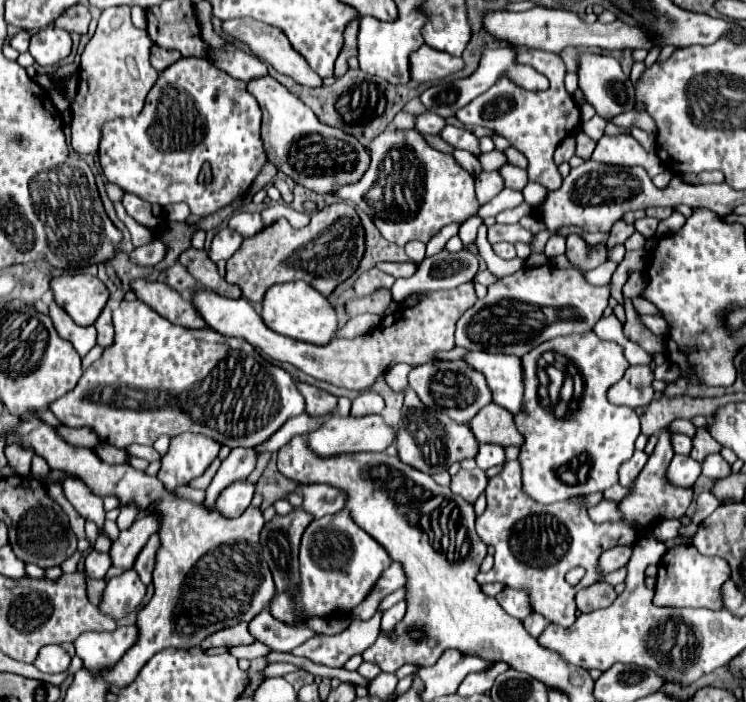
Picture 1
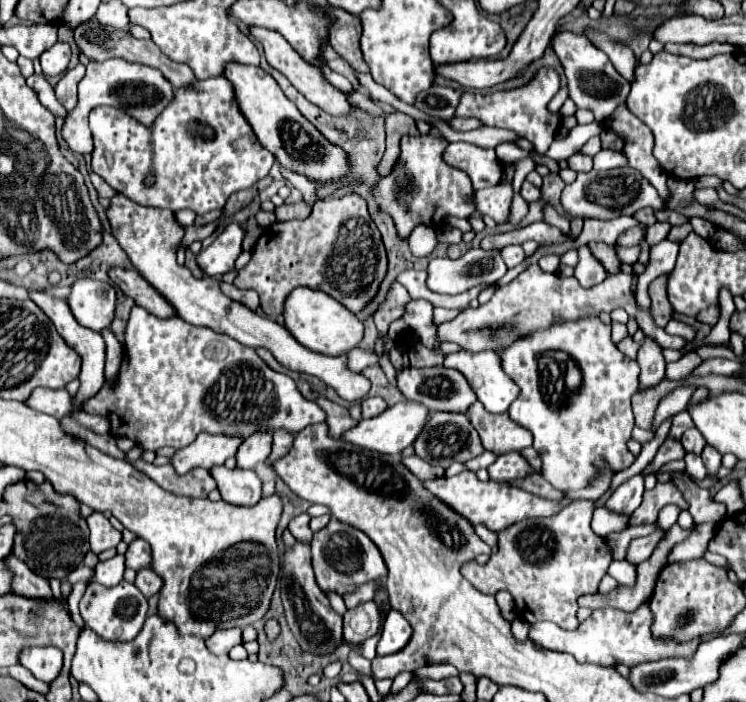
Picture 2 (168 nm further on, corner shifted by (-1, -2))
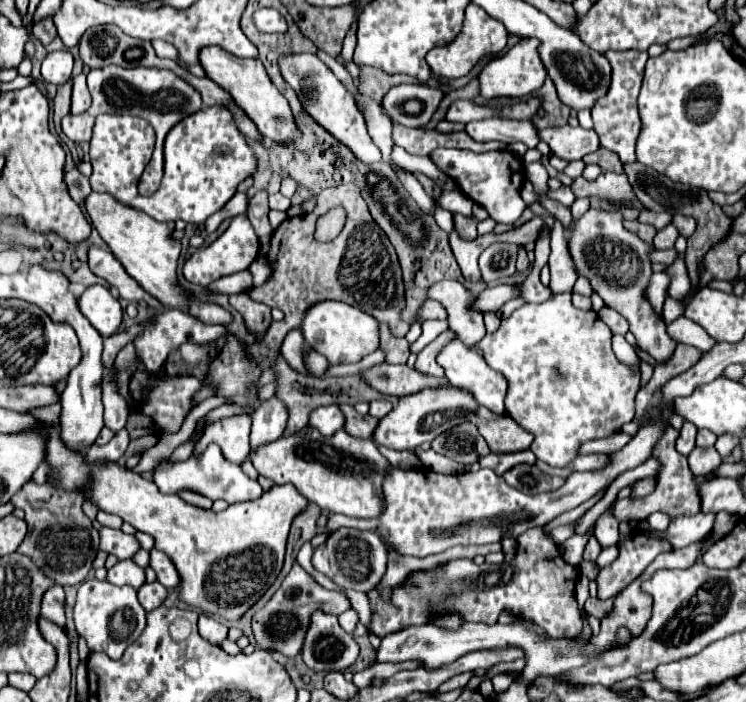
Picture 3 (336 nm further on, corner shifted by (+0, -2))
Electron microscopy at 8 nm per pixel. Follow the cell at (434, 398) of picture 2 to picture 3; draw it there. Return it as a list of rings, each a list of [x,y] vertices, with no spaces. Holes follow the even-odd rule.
[[[375,365],[367,371],[363,371],[363,377],[369,381],[369,385],[373,385],[373,389],[377,389],[383,395],[395,395],[395,397],[403,397],[403,395],[413,395],[421,389],[427,387],[449,387],[447,377],[429,377],[423,373],[417,373],[415,369],[409,369],[407,365]]]

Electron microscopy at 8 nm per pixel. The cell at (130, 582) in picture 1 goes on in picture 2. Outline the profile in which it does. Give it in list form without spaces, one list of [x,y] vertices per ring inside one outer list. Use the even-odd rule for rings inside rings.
[[[90,581],[84,597],[80,599],[80,615],[84,619],[84,625],[92,629],[96,635],[100,635],[104,641],[114,643],[132,641],[146,621],[146,611],[148,611],[146,597],[142,597],[142,593],[138,593],[138,587],[128,581],[122,581],[116,587],[104,587],[96,581]]]

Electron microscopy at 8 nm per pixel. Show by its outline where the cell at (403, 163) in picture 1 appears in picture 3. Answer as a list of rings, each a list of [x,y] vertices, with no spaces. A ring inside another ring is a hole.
[[[395,121],[391,123],[393,123],[393,143],[403,147],[411,155],[429,157],[429,153],[433,153],[433,149],[437,147],[471,149],[476,153],[506,149],[506,145],[498,141],[477,142],[465,131],[439,133],[435,129],[423,131],[423,129],[409,129],[409,127],[397,125]]]

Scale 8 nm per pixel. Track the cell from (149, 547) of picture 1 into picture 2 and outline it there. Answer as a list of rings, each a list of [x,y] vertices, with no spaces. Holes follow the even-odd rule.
[[[142,569],[142,571],[138,571],[136,587],[144,593],[146,599],[150,599],[152,595],[160,593],[160,589],[162,589],[162,577],[158,577],[158,575],[156,575],[154,571],[150,571],[150,569]]]

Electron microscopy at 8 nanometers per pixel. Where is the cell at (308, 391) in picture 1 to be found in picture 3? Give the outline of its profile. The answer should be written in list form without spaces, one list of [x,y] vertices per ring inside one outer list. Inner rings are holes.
[[[339,405],[339,409],[345,413],[345,431],[353,437],[365,437],[371,439],[375,427],[377,427],[377,419],[371,415],[359,415],[351,405]]]

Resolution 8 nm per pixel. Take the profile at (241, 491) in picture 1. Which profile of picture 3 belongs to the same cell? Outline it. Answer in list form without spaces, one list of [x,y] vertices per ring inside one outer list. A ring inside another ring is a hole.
[[[209,445],[201,457],[189,457],[183,463],[163,463],[155,471],[155,485],[161,489],[161,493],[177,493],[179,489],[191,489],[197,491],[209,499],[223,499],[227,503],[241,503],[241,501],[255,501],[261,497],[263,489],[255,479],[249,479],[239,465],[233,465],[223,459],[217,445]]]

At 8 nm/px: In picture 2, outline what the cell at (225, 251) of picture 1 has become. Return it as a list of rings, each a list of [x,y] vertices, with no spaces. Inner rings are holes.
[[[232,221],[216,237],[216,241],[210,247],[202,249],[196,255],[198,267],[208,277],[216,277],[216,275],[228,273],[234,267],[234,261],[238,259],[238,255],[242,253],[242,239],[244,239],[244,229],[240,227],[240,223]]]

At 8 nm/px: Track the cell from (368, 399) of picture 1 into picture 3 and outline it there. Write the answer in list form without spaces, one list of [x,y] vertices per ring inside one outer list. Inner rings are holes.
[[[385,399],[371,401],[371,403],[369,403],[369,415],[381,419],[391,411],[391,407],[393,407],[393,405],[391,405],[389,401],[385,401]]]

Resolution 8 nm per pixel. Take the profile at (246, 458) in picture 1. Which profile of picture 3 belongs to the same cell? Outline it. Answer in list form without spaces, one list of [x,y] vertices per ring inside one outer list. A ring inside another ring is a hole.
[[[271,397],[251,417],[253,417],[251,425],[251,451],[253,451],[261,445],[267,445],[269,441],[277,441],[283,435],[287,423],[287,409],[277,397]]]

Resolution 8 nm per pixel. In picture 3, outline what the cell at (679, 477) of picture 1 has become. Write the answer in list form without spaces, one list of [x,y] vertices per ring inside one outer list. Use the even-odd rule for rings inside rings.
[[[695,447],[695,449],[689,453],[689,469],[691,469],[693,475],[707,475],[707,473],[711,473],[719,463],[721,463],[721,457],[719,457],[719,453],[715,451],[715,447],[709,447],[709,449],[699,449],[699,447]]]

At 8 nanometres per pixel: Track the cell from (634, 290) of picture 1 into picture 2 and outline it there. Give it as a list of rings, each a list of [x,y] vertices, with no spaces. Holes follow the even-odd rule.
[[[662,275],[658,279],[654,279],[650,283],[650,299],[652,299],[652,313],[654,313],[654,319],[656,319],[656,325],[660,327],[666,327],[666,323],[672,319],[674,315],[674,309],[668,301],[668,293],[666,293],[666,287],[668,287],[668,275]]]

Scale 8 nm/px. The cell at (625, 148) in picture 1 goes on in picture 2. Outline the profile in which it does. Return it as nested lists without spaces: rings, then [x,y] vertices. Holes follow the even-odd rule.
[[[600,151],[594,155],[594,169],[596,171],[608,171],[614,167],[624,167],[624,165],[626,165],[626,157],[622,157],[622,153]]]

